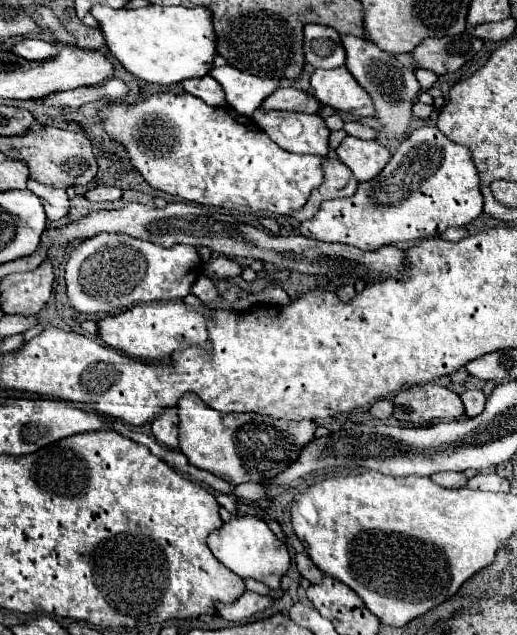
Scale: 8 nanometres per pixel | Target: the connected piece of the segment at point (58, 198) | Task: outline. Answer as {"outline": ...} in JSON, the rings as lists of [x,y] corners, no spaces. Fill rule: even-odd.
{"outline":[[[28,180],[28,188],[30,188],[30,192],[34,192],[40,198],[48,220],[60,220],[60,218],[64,218],[68,214],[66,190],[52,188],[52,186],[40,184],[36,180]]]}

